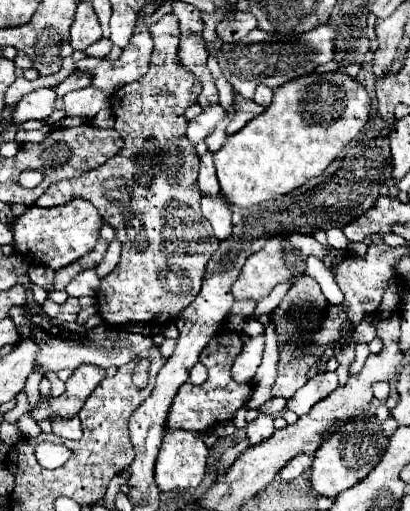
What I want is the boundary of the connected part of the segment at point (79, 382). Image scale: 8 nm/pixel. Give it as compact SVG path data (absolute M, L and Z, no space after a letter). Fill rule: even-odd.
M98 366L76 368L74 374L66 382L64 394L56 396L56 398L42 396L30 412L32 418L36 422L52 420L52 418L62 418L62 420L74 418L82 410L86 398L94 392L94 388L100 384L102 378L106 378L104 368L98 368Z

